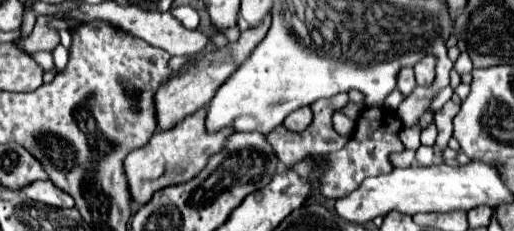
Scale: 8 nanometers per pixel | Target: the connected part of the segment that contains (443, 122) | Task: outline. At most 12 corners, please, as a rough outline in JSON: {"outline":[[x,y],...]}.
{"outline":[[447,101],[437,113],[437,139],[433,145],[437,163],[453,133],[453,117],[459,103]]}

